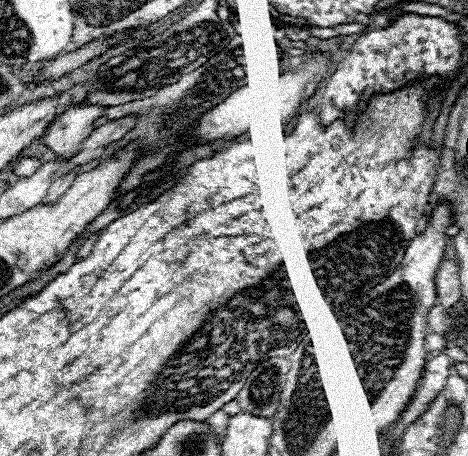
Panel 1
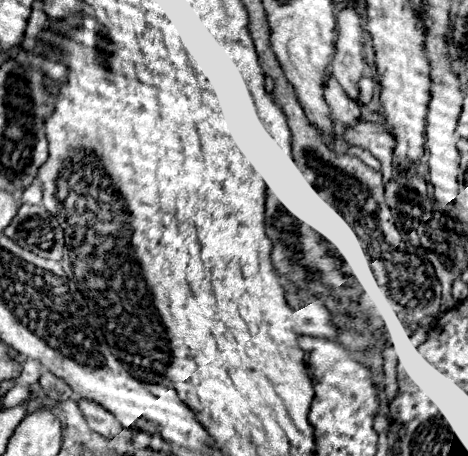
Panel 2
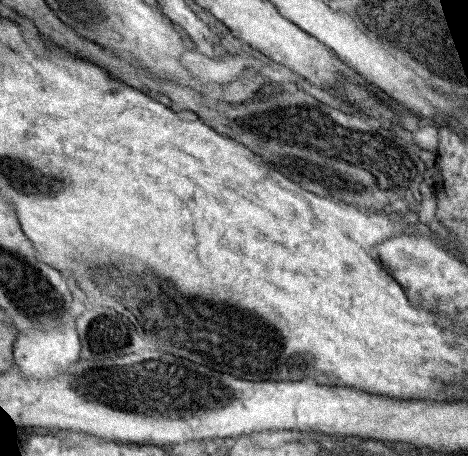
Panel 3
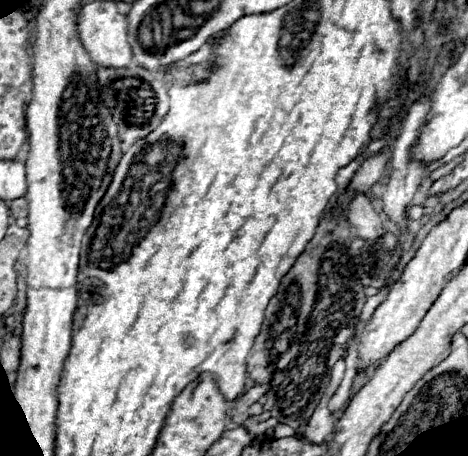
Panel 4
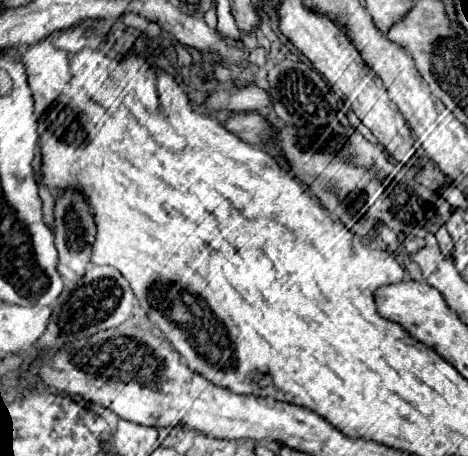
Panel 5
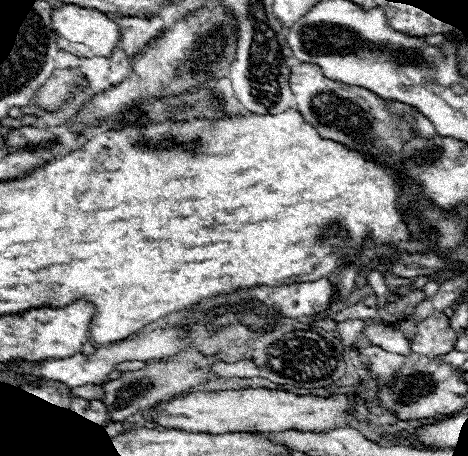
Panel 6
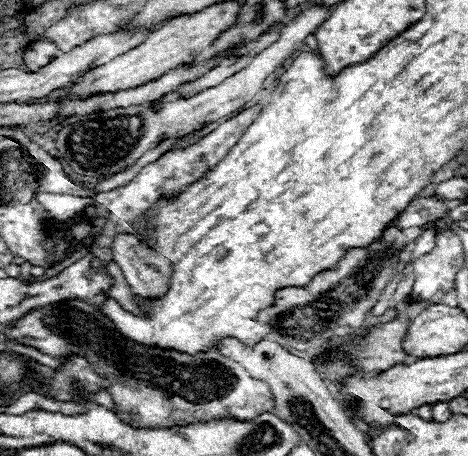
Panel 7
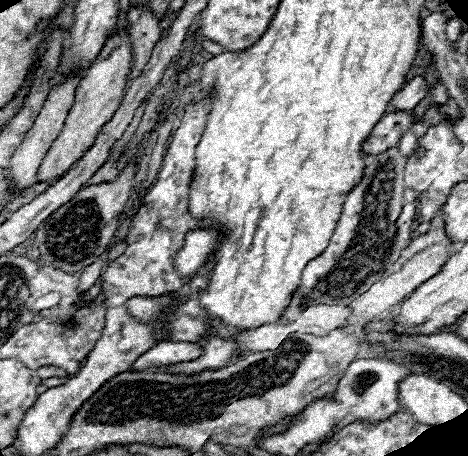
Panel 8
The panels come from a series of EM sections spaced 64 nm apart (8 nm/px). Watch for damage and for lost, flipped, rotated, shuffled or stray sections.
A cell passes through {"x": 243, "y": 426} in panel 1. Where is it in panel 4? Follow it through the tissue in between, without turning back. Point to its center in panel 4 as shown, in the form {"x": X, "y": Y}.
{"x": 102, "y": 32}

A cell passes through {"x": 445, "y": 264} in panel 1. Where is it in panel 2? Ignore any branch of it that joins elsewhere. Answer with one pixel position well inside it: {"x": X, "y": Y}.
{"x": 99, "y": 420}

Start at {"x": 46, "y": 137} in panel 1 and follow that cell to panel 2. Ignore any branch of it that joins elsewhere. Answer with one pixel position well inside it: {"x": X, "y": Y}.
{"x": 376, "y": 137}

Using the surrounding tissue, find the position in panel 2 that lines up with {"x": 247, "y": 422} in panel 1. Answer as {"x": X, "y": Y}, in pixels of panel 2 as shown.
{"x": 11, "y": 210}

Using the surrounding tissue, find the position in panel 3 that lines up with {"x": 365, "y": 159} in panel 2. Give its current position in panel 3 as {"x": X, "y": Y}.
{"x": 277, "y": 89}

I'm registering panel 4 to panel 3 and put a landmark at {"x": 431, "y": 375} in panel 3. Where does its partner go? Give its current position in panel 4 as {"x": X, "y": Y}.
{"x": 82, "y": 424}

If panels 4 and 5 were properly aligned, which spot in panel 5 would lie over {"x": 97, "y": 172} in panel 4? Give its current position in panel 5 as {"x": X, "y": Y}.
{"x": 152, "y": 352}

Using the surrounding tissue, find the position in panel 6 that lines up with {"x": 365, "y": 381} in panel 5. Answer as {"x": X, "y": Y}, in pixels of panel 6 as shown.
{"x": 31, "y": 237}

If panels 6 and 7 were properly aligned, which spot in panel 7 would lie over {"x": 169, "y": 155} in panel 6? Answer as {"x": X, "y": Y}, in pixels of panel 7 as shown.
{"x": 315, "y": 257}

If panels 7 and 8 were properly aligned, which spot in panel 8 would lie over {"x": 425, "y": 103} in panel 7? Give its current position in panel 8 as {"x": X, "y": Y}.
{"x": 346, "y": 32}

